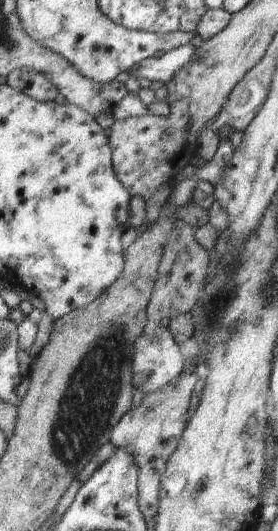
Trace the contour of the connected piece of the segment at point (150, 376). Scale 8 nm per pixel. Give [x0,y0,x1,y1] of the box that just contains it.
[132,326,185,394]

